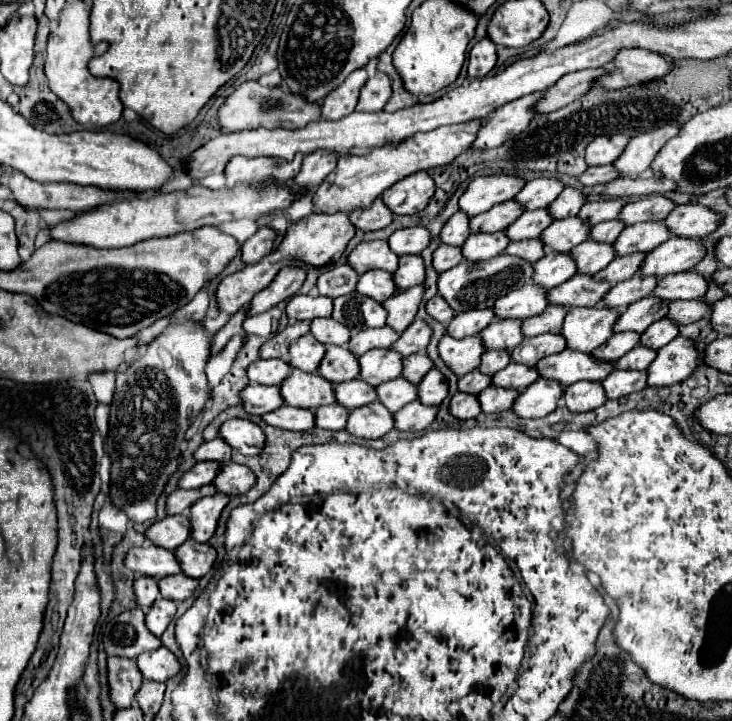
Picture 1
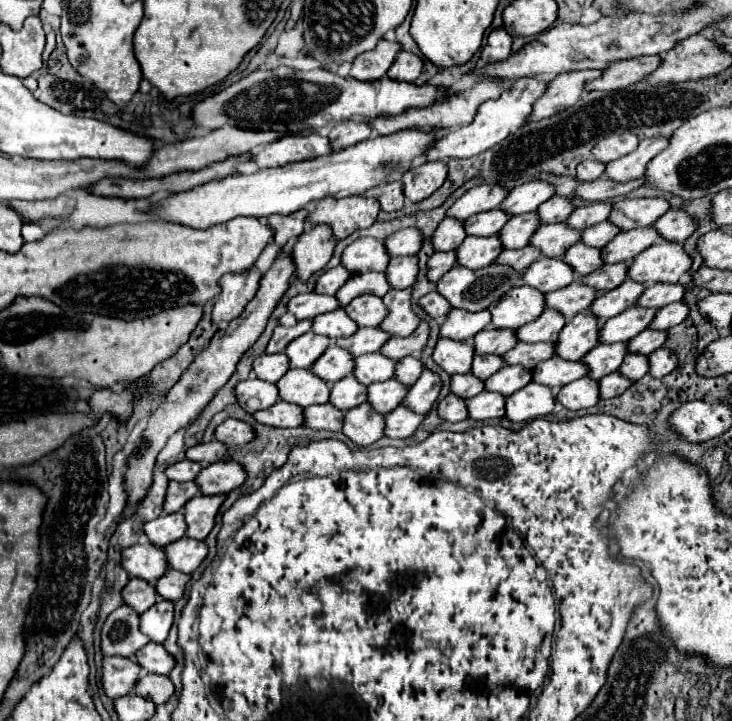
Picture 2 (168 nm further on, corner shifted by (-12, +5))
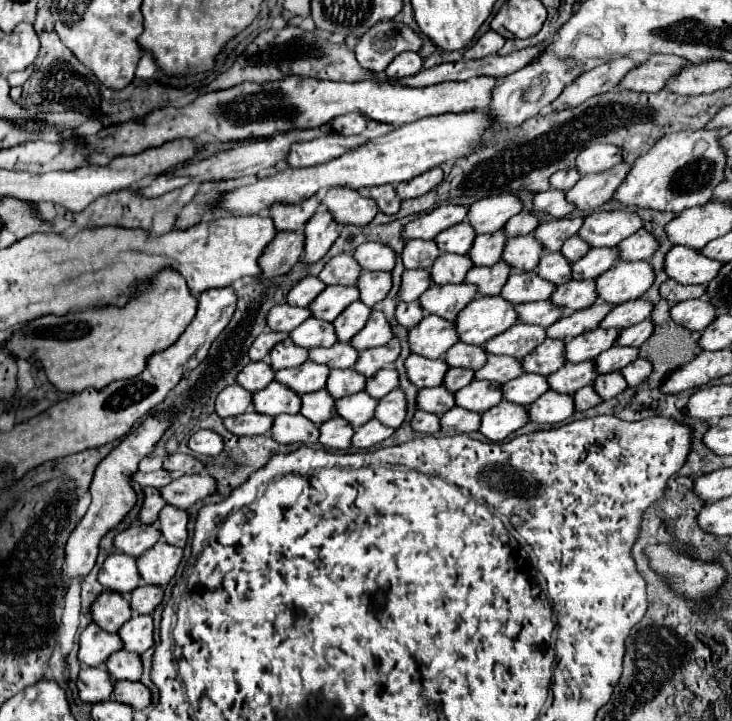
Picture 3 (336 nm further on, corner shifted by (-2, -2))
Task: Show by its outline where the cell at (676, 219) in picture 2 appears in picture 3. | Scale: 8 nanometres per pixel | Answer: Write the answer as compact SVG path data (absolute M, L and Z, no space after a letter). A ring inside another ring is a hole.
M642 227L634 235L620 241L618 249L622 261L648 261L652 259L654 249L658 249L658 241L654 241L654 237L650 237L650 231Z

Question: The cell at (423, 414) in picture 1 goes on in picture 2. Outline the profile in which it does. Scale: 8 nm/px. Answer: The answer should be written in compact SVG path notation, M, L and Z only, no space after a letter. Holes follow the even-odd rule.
M398 406L396 410L384 416L384 436L410 438L422 420L424 416L412 414L412 410L404 410L404 406Z

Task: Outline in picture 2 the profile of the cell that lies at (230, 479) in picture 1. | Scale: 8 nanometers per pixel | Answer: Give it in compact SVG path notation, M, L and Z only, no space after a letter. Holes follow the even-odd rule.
M224 460L214 464L204 464L204 468L198 472L194 480L202 494L214 496L214 494L228 494L230 490L242 486L244 482L244 468L238 462Z

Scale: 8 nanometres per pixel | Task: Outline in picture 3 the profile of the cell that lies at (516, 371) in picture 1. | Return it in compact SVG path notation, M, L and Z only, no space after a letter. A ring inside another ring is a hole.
M472 381L464 389L456 391L456 405L484 413L492 405L502 401L502 393L498 393L498 385L490 385L490 381Z

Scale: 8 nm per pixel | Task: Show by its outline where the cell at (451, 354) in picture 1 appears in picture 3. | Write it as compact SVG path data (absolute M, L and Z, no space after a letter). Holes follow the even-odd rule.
M416 353L410 355L404 365L406 365L406 371L408 371L408 379L420 389L442 385L442 377L450 369L444 359L430 361L428 357L418 357Z

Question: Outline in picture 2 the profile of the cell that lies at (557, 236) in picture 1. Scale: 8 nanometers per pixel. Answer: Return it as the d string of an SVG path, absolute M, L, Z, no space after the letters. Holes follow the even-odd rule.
M542 224L530 238L530 246L538 248L546 258L562 258L564 250L580 240L580 230L572 230L568 224Z

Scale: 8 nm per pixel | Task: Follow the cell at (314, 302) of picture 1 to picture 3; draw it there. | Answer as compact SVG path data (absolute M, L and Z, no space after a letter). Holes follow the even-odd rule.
M276 305L268 313L268 327L270 329L284 329L284 333L294 331L298 325L302 325L308 317L312 317L310 309L292 307L292 305Z

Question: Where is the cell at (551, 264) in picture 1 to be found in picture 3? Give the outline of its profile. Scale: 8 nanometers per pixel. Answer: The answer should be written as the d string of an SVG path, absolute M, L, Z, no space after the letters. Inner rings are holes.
M512 273L508 277L508 283L504 285L502 293L510 303L530 303L530 301L542 301L550 299L550 293L554 293L554 285L550 281L542 281L538 273Z

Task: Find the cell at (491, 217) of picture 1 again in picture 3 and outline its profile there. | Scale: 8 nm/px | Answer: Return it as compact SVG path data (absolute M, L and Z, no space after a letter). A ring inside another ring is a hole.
M462 221L446 231L442 231L438 237L436 237L436 243L440 247L440 251L444 253L468 253L470 251L470 245L474 243L474 229L470 229L470 223L468 221Z

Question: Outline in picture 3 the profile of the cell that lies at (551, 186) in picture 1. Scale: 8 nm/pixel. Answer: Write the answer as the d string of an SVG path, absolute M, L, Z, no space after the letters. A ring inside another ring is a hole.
M502 193L490 195L470 205L468 221L476 233L494 233L506 225L506 221L522 211L522 201L516 195Z

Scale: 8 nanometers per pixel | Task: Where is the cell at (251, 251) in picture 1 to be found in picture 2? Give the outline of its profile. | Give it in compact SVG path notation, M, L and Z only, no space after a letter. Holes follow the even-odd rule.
M298 210L296 214L288 214L288 216L270 216L268 224L276 230L274 234L274 242L282 248L286 246L286 242L294 236L300 236L304 232L304 220L308 216L308 210Z

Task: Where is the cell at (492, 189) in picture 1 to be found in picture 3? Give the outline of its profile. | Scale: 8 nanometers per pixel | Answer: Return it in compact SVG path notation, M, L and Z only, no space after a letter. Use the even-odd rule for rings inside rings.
M440 205L432 209L430 213L410 221L404 227L404 237L406 239L434 239L438 233L444 229L462 223L466 219L468 207L466 205Z

